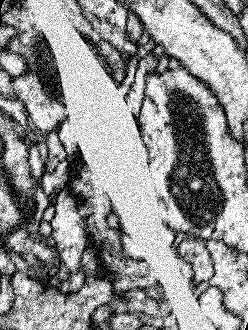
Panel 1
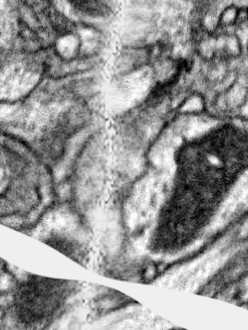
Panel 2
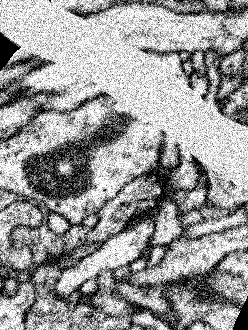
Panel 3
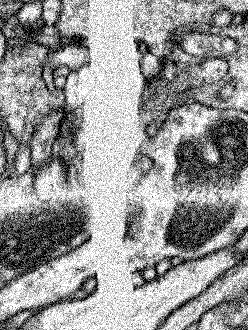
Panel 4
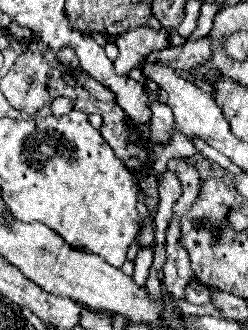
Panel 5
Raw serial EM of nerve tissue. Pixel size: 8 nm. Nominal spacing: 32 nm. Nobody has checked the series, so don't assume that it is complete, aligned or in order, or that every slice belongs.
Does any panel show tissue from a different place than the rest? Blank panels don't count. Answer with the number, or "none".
none

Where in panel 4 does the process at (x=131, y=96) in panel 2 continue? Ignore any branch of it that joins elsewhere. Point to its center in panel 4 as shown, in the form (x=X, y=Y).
(x=78, y=88)

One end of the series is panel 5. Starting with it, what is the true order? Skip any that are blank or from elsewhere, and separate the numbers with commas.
5, 3, 1, 2, 4

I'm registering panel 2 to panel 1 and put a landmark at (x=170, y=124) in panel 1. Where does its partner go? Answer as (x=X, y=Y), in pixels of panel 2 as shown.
(x=167, y=211)

